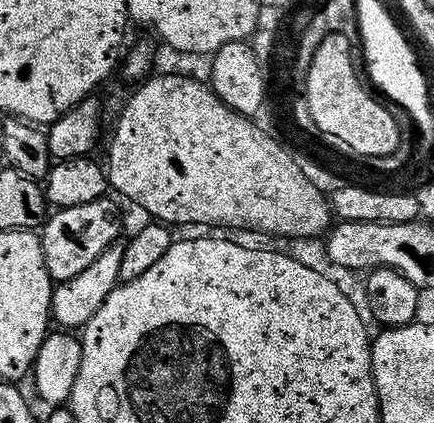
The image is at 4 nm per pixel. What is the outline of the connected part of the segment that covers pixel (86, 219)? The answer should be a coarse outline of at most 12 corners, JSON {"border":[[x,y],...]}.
{"border":[[110,198],[51,211],[40,229],[51,281],[80,274],[120,236]]}

